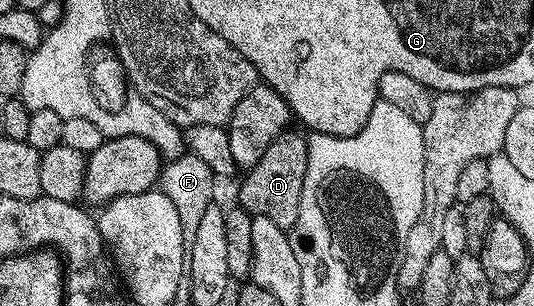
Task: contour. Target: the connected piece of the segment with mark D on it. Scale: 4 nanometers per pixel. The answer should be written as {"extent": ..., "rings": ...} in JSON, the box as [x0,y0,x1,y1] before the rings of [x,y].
{"extent":[238,131,309,231],"rings":[[[285,131],[269,143],[269,148],[253,168],[246,170],[243,182],[239,185],[238,204],[246,209],[252,217],[264,217],[270,219],[272,223],[277,223],[277,227],[288,231],[297,223],[297,211],[301,211],[301,191],[305,187],[305,171],[309,167],[309,151],[307,150],[307,137],[304,134],[291,133]]]}

